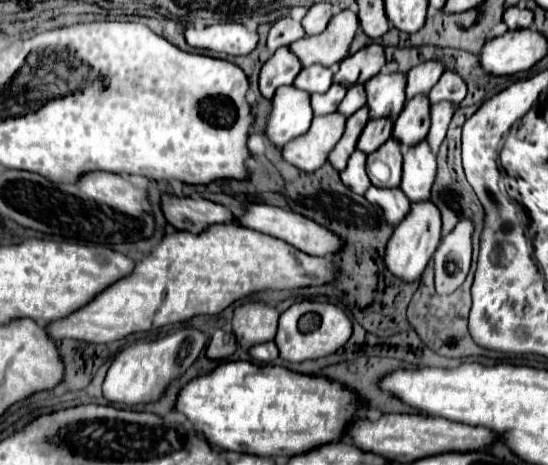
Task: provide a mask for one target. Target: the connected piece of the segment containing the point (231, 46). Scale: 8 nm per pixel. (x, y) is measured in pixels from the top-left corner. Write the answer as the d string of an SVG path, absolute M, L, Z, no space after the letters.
M218 23L204 29L190 27L184 37L194 49L208 49L226 55L248 55L258 43L258 33L248 31L240 23Z

